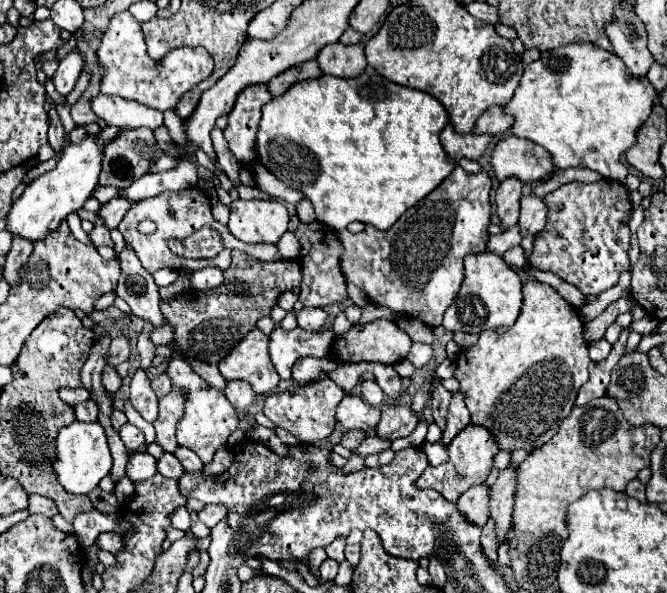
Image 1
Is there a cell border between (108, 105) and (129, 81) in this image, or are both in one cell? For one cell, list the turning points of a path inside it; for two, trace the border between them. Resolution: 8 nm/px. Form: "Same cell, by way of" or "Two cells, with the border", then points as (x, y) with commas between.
Two cells, with the border (100, 93), (109, 93), (109, 95), (135, 100), (141, 105), (163, 113)

